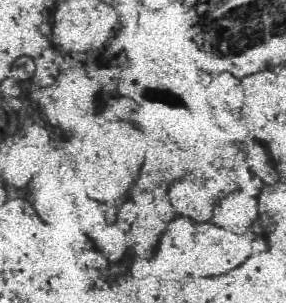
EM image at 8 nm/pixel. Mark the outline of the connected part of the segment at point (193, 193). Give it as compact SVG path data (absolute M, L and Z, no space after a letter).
M179 179L169 185L169 201L179 215L195 221L209 221L215 209L213 197L205 191L201 181Z

